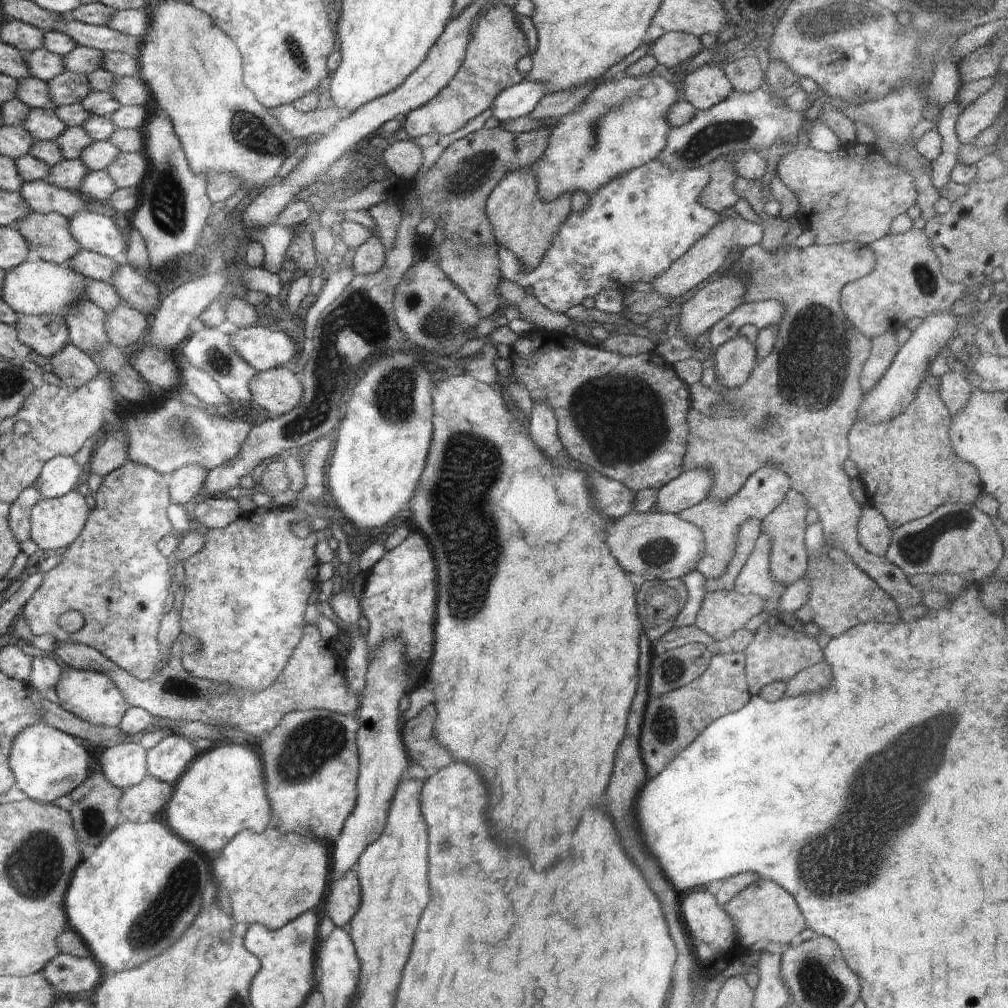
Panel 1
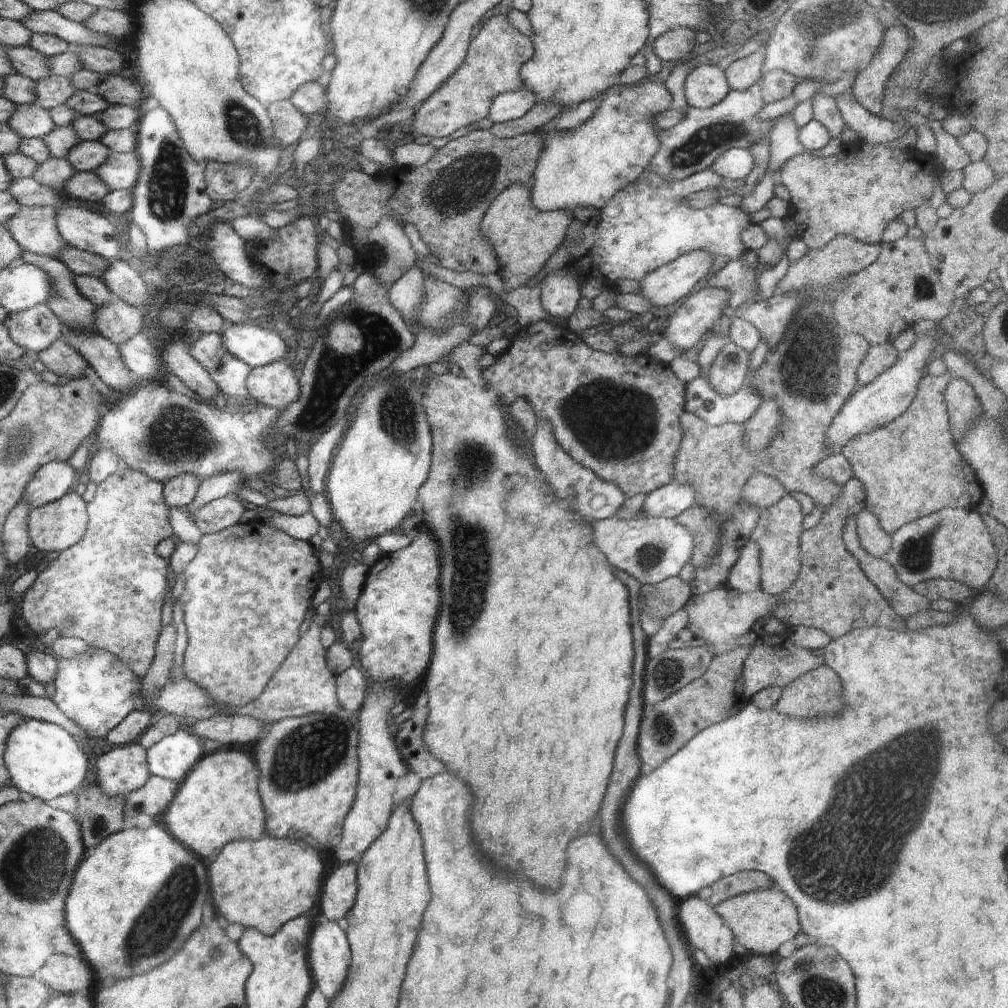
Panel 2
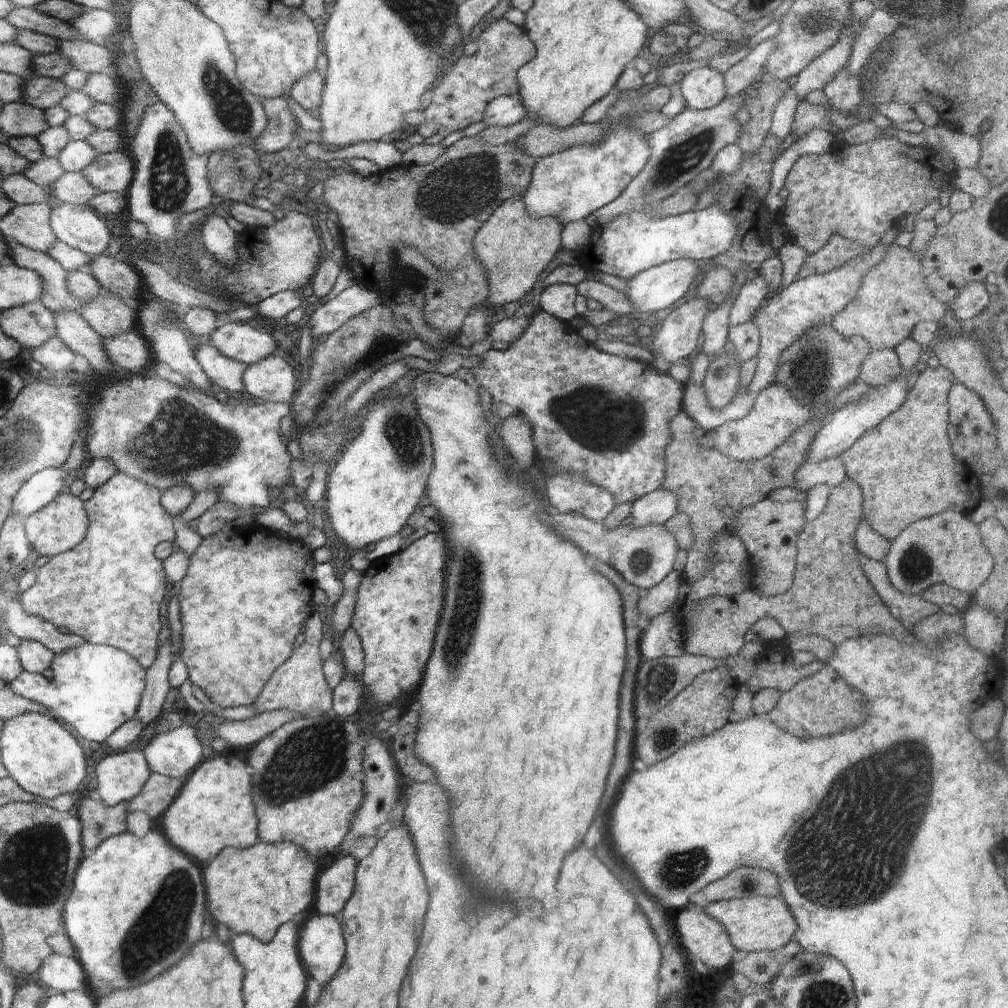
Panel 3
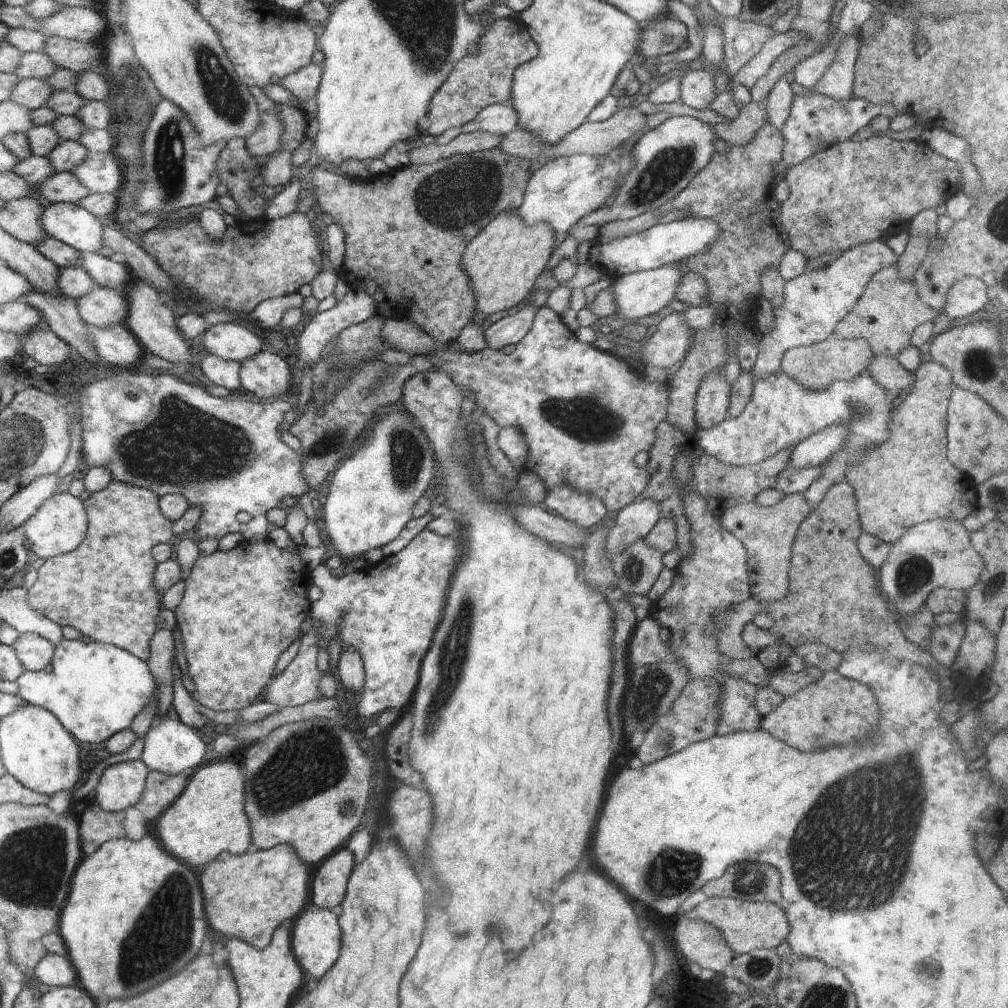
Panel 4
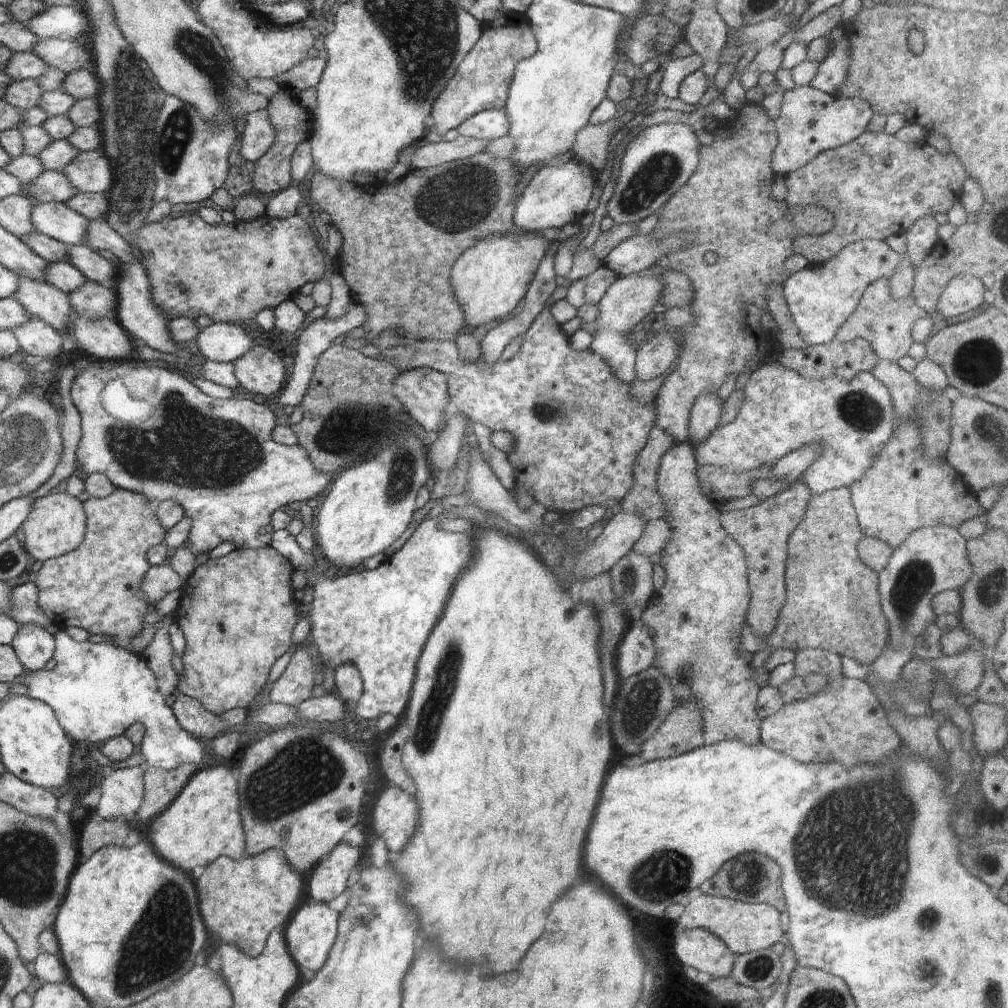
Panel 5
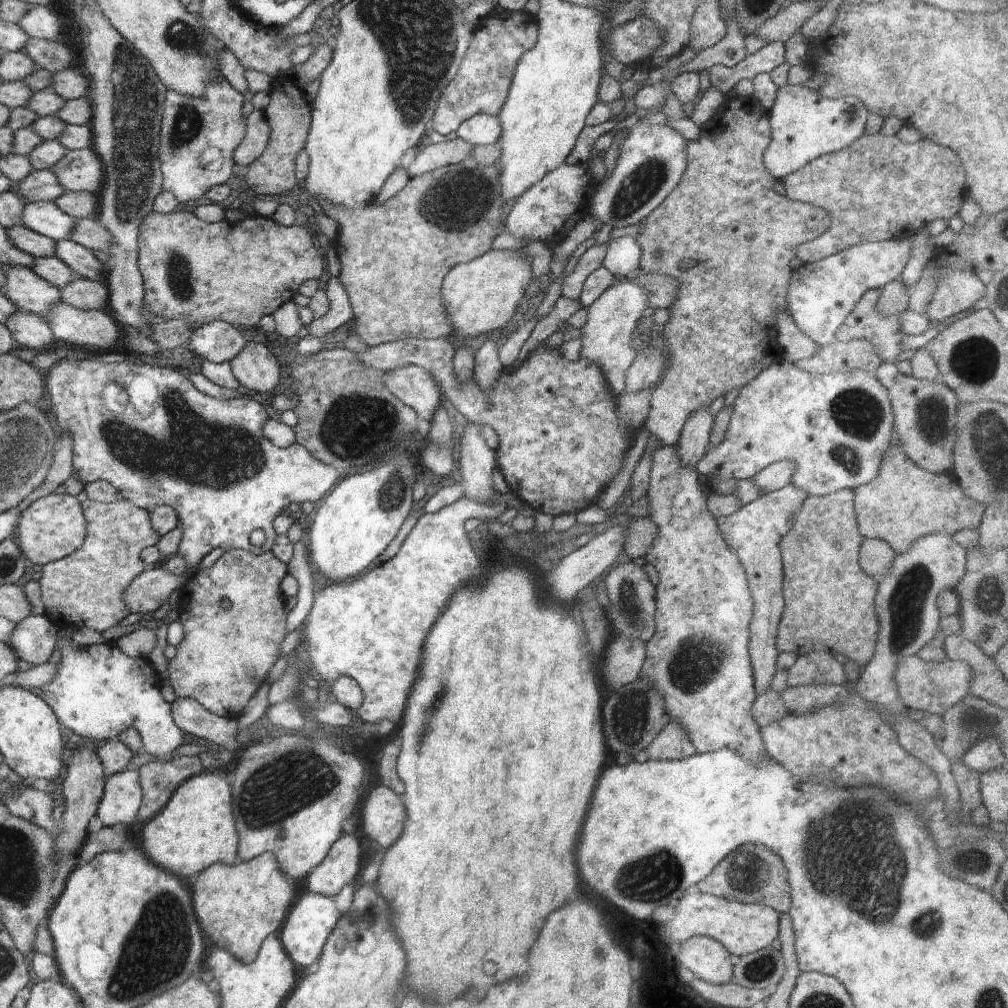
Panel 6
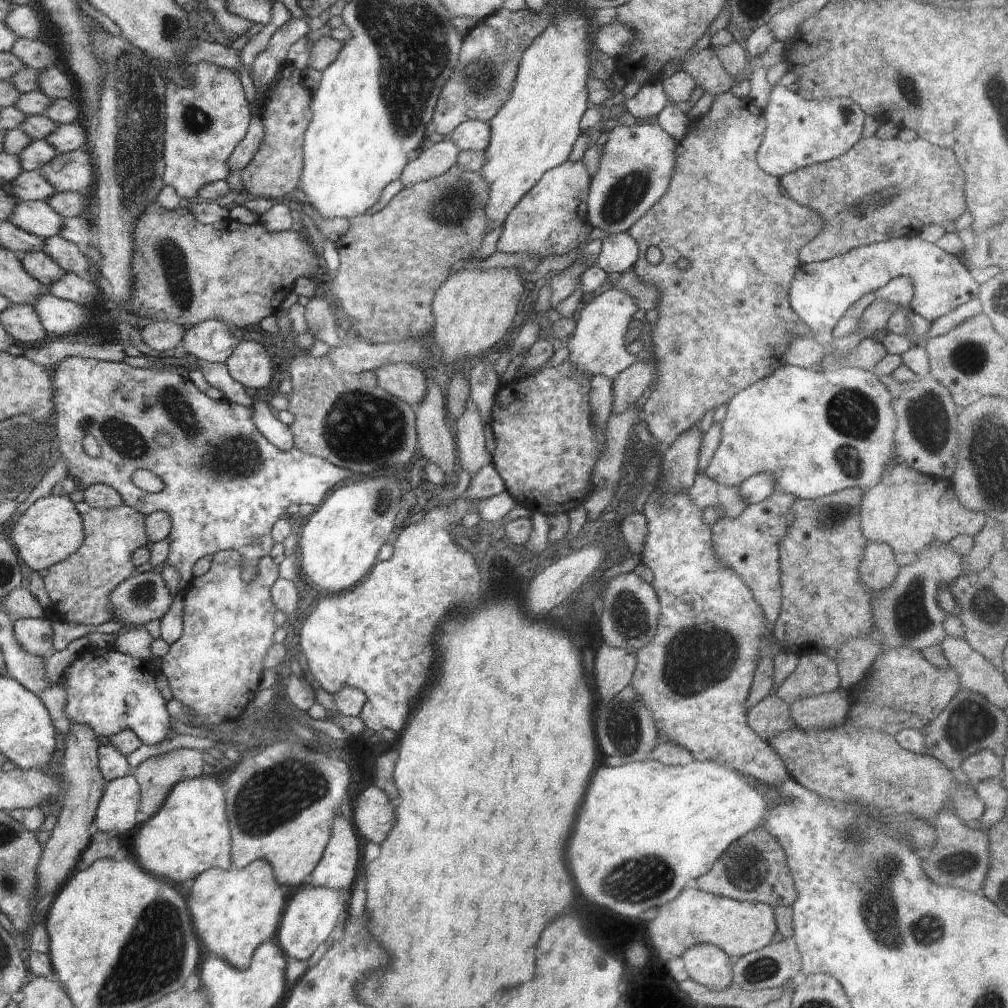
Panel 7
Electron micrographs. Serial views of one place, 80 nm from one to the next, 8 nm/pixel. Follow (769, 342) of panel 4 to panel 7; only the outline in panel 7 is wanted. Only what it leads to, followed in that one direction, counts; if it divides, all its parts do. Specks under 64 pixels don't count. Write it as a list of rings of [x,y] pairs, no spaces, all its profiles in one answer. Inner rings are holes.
[[[918,236],[896,237],[888,242],[854,248],[825,261],[799,263],[789,288],[789,301],[792,310],[813,332],[814,340],[827,352],[834,340],[835,324],[839,323],[852,303],[898,277],[908,277],[916,293],[910,302],[910,310],[930,322],[976,297],[980,286],[956,255],[948,254],[936,243]]]

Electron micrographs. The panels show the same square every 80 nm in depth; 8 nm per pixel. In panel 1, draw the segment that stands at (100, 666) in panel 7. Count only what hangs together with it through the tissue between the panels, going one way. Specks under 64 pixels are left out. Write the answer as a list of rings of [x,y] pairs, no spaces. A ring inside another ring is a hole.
[[[65,667],[61,672],[61,681],[56,685],[55,690],[63,709],[78,715],[78,718],[94,726],[115,727],[122,721],[125,712],[131,708],[123,690],[116,681],[113,681],[113,676],[98,669],[78,670]],[[171,735],[158,742],[147,750],[147,774],[174,786],[199,753],[192,743],[193,741],[188,740],[182,735]]]

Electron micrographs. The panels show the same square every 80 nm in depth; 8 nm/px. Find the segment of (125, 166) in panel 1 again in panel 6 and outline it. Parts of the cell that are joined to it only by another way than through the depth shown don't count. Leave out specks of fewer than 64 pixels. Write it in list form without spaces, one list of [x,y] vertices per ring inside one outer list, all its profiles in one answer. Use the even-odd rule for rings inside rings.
[[[92,147],[67,150],[49,169],[65,191],[98,195],[103,186],[103,164]]]

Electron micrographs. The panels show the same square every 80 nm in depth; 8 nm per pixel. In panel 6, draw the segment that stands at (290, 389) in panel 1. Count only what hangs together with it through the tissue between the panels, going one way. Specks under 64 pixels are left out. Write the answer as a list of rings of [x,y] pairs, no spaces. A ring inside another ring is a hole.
[[[248,341],[229,363],[236,380],[254,392],[270,392],[279,383],[279,363],[262,343]]]

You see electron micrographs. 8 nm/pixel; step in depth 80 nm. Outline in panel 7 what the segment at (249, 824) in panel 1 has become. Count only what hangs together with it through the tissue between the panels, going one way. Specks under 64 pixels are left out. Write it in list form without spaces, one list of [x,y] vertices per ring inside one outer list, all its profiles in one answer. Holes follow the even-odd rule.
[[[208,772],[202,777],[181,780],[172,788],[161,809],[141,826],[139,836],[131,842],[131,845],[134,845],[135,850],[133,857],[146,872],[182,890],[185,890],[187,885],[205,870],[217,868],[229,871],[233,864],[230,827],[225,813],[224,786],[216,782],[216,775]]]

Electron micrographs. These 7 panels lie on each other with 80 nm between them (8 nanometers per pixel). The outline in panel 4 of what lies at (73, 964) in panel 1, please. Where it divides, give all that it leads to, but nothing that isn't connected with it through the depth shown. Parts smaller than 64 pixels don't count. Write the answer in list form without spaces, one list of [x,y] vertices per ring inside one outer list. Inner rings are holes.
[[[54,953],[44,955],[31,974],[36,974],[36,978],[48,986],[65,987],[77,984],[77,974],[70,959]]]

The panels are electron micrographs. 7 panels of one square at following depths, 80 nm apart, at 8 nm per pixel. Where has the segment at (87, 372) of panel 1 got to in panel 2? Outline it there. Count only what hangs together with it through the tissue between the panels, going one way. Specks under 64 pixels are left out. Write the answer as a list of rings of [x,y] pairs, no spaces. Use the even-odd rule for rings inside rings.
[[[64,330],[63,335],[52,346],[38,353],[38,358],[50,372],[73,379],[83,376],[88,364],[85,358],[68,342],[68,336],[68,332]]]

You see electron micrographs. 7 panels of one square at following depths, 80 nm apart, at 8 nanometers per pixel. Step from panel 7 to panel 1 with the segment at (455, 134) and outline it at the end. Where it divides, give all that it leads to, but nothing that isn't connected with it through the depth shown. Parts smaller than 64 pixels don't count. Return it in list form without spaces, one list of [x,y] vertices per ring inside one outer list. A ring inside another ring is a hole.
[[[524,78],[520,84],[505,88],[494,99],[492,114],[500,123],[518,117],[526,117],[546,94],[543,83],[535,83]]]

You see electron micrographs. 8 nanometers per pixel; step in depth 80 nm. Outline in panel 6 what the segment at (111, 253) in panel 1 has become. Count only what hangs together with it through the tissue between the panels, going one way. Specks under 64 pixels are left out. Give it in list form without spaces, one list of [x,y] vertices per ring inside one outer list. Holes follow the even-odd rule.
[[[54,201],[26,202],[20,224],[53,241],[70,239],[75,218],[68,216]]]

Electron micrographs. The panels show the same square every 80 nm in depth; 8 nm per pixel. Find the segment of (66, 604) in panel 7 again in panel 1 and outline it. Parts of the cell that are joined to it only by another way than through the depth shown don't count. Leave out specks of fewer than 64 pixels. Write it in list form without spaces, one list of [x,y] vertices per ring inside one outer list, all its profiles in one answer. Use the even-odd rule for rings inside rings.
[[[130,459],[103,476],[100,488],[94,494],[96,510],[92,509],[86,530],[64,551],[62,562],[43,574],[38,588],[22,607],[22,616],[33,635],[53,634],[56,644],[78,643],[95,648],[122,670],[142,681],[162,670],[173,654],[172,648],[164,650],[159,638],[162,630],[160,620],[170,590],[170,566],[158,544],[167,534],[174,533],[168,522],[169,516],[166,516],[170,502],[168,487],[160,473]],[[67,610],[78,610],[84,616],[84,625],[75,633],[67,633],[58,625],[58,618]]]

